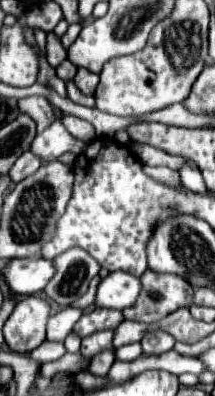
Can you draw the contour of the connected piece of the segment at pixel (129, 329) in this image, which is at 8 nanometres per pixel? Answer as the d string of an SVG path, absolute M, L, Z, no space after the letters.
M122 321L120 327L114 333L114 347L122 347L128 343L138 343L144 333L148 331L146 323L136 323L136 321Z

